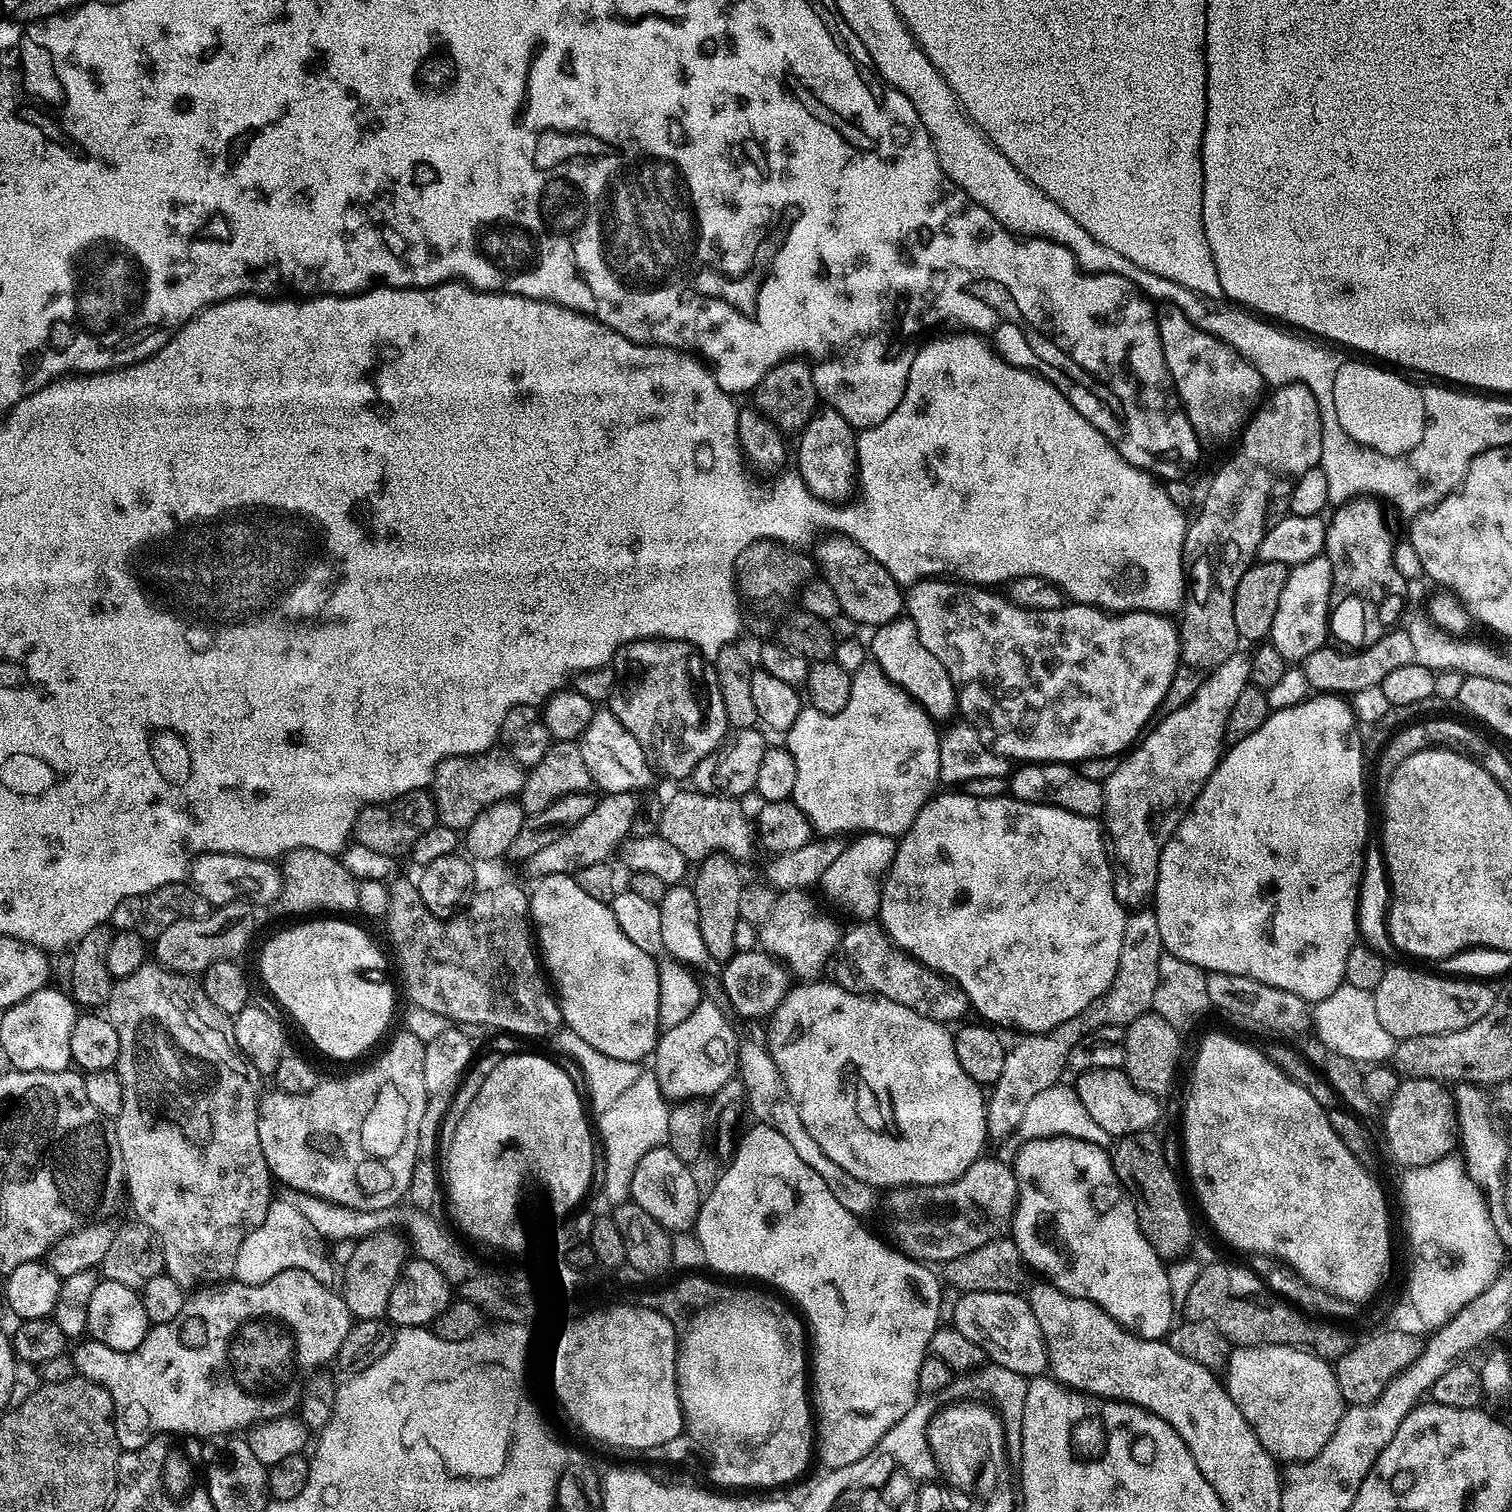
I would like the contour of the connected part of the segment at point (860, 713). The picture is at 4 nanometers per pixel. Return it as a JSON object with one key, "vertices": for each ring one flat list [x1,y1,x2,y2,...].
{"vertices":[[865,662,857,672,852,673,850,702,846,702,846,706,842,710,838,710,838,714,833,716,822,714,810,706,804,706,801,707,794,726,788,728,786,747,794,758,796,769,798,770,798,778,794,778,794,790,790,798,808,815,808,820,811,821,815,831,823,834,825,837,832,838,837,834,844,834,840,832,852,832,851,834,877,832,883,836,899,838,907,832,916,815,922,810,922,806,932,799,937,791,936,784,939,785,941,783,940,763,938,762,941,733,938,731,938,728,936,732,935,727,937,728,937,725,919,701,914,699,905,688,900,688,895,681,884,673,884,669,880,668,875,662]]}

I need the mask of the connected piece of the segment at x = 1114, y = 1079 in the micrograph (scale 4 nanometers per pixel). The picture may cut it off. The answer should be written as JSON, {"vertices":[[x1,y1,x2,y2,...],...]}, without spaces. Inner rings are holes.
{"vertices":[[1107,1068,1106,1070,1090,1070,1081,1072,1075,1077,1074,1087,1078,1098,1082,1098,1082,1106,1086,1106,1090,1118,1106,1130,1113,1138,1132,1136,1136,1132,1155,1129,1160,1120,1160,1104,1151,1092,1138,1090,1134,1082,1130,1082,1128,1073,1123,1068]]}

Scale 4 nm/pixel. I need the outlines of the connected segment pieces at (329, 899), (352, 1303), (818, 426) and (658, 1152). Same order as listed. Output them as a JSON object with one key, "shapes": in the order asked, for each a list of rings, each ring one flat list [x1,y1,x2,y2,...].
{"shapes":[[[295,848,282,860,282,883,278,904,288,912,352,914,358,906,358,881,333,853]],[[392,1230,378,1232,351,1245,352,1253,344,1264,344,1281,338,1287,338,1292,343,1297,349,1315,357,1321,379,1321,388,1311,390,1290,406,1263,405,1241,399,1236,400,1241,395,1234]],[[821,407,810,418,804,431,799,433,800,445,794,448,794,460,804,485,820,500,844,502,858,484,858,463,856,460,857,433,848,425,846,418,833,408]],[[661,1146,650,1150,640,1160,636,1170,635,1183,640,1188,639,1207,645,1208,662,1227,673,1234,691,1233,697,1226,702,1205,702,1192,696,1185,693,1169,682,1160,669,1146]]]}

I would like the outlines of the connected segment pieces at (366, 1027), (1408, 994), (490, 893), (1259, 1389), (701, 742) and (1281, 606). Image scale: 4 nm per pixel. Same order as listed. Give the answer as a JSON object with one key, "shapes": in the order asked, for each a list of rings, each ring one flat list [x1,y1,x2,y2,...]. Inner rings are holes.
{"shapes":[[[308,918,305,924,284,928,272,936,260,952,260,976,272,996,296,1019,308,1040,332,1060,352,1060,376,1044,392,1020,396,992,388,977,388,964,380,948,348,918]],[[1388,966,1382,974,1382,980,1374,991,1374,1006,1378,1010,1378,1022,1382,1022,1384,1029,1390,1030,1390,1034,1398,1042,1415,1036,1462,1030,1478,1022,1478,1018,1485,1016,1492,1007,1494,991,1492,992,1491,983,1473,978,1445,978,1440,974,1435,975,1431,976,1428,972,1404,972,1400,976,1399,970,1394,966]],[[411,879,395,880,388,884,388,936,400,959,404,992,415,1007,430,1010,444,1017,445,1021,460,1026,481,1024,484,1028,496,1028,492,1030,521,1038,551,1037,561,1031,560,1006,542,971,542,960,534,943,534,925,528,911,530,896,525,889,523,892,516,884,504,884,501,888,488,888,480,893,477,891,476,908,470,909,468,916,464,910,460,910,451,918,444,919,435,916,426,902,422,902,422,894]],[[1281,1344,1236,1346,1229,1351,1227,1372,1228,1397,1234,1406,1238,1406,1242,1418,1246,1418,1261,1446,1277,1461,1303,1462,1315,1458,1326,1442,1330,1442,1338,1422,1344,1416,1346,1401,1342,1390,1338,1390,1335,1367,1329,1361,1315,1356,1311,1350]],[[659,638,631,640,616,651,616,678,628,699,614,705,616,716,638,738,649,765,668,776,691,777,698,762,714,751,729,731,715,667,704,658,695,664,692,656,694,649,686,641],[695,668,696,692,692,689]],[[1324,554,1310,558,1310,562,1289,567,1286,586,1278,598,1270,643,1286,662,1302,662,1314,650,1325,647,1330,640,1329,608,1331,606,1332,568]]]}

